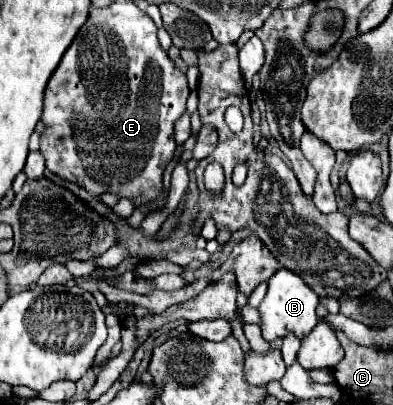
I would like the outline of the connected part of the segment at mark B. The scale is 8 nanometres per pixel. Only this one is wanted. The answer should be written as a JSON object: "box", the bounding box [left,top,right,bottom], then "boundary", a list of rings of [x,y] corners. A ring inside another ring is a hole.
{"box":[258,269,318,343],"boundary":[[[284,269],[276,271],[276,275],[270,277],[266,297],[258,305],[262,337],[268,343],[276,339],[284,339],[288,333],[294,333],[298,339],[302,339],[318,323],[316,307],[318,307],[318,295],[298,275],[292,275],[292,271],[284,271]]]}

